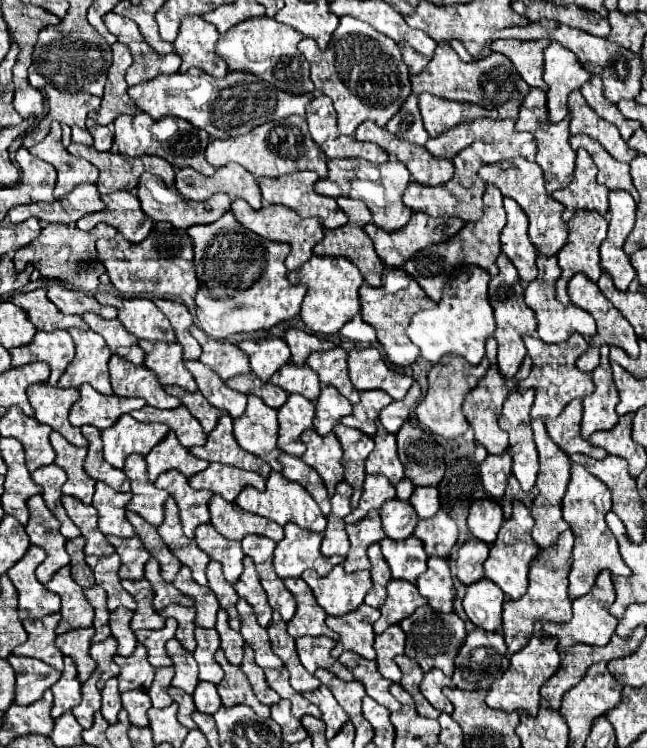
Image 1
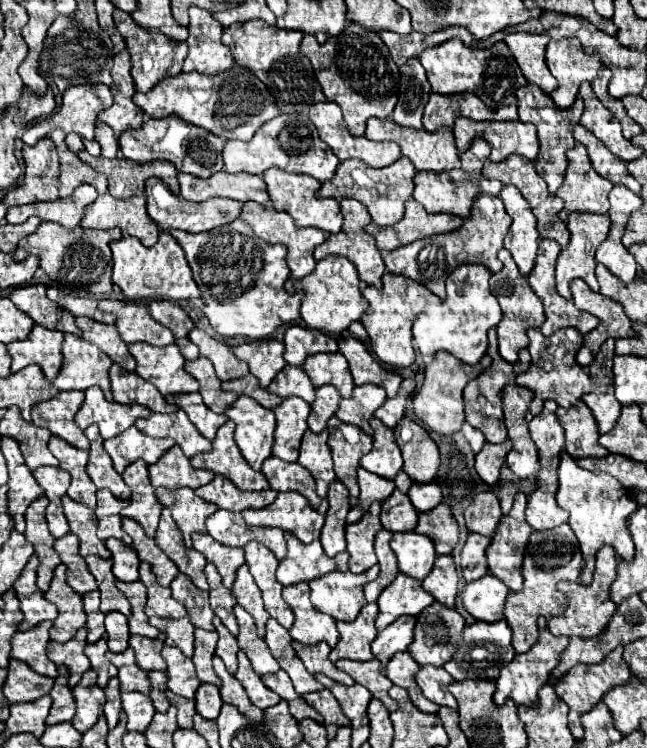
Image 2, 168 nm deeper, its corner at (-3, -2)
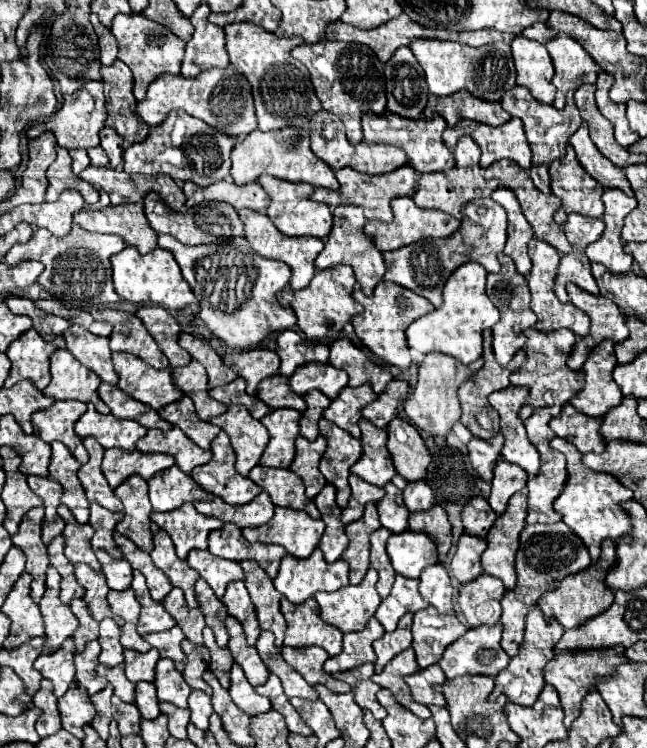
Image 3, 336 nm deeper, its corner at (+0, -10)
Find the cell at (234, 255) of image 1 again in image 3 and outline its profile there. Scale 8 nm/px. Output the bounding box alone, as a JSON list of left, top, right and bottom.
[158,234,296,348]

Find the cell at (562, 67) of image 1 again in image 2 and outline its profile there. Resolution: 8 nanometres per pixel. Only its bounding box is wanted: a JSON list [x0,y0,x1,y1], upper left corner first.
[547,38,605,108]

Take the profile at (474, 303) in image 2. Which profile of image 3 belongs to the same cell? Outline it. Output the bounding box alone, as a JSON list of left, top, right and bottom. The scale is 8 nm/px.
[408,264,498,364]

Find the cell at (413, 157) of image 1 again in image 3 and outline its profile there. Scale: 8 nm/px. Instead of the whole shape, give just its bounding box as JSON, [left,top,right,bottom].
[362,114,456,172]

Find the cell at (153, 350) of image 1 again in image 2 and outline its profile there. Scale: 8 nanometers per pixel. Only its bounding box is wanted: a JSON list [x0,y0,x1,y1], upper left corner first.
[129,344,197,396]

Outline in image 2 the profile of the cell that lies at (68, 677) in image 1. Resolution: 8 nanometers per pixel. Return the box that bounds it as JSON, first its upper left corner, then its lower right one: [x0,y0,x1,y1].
[47,668,75,726]

